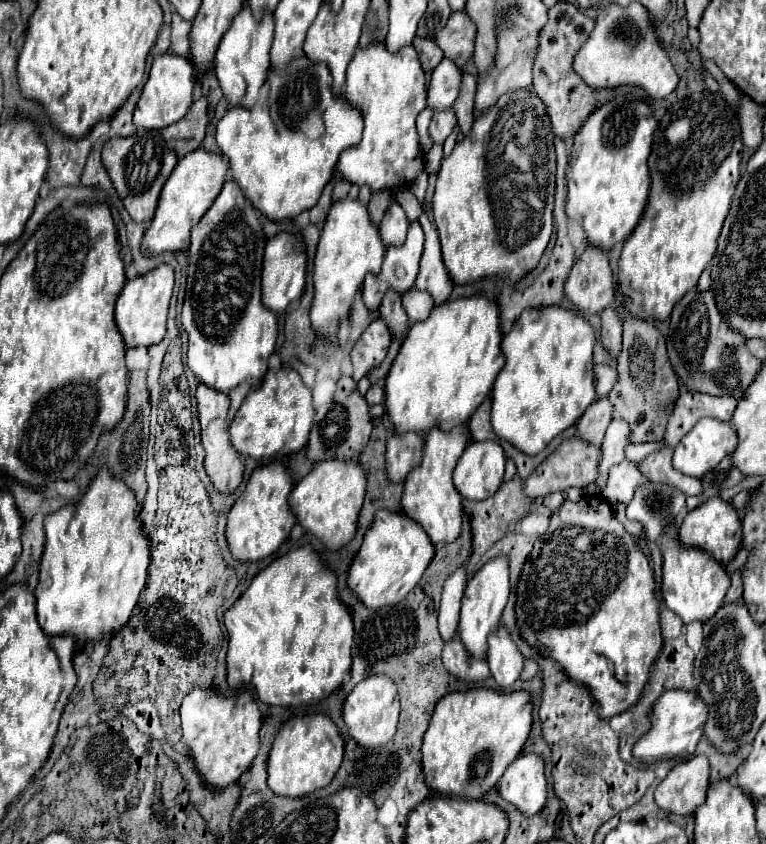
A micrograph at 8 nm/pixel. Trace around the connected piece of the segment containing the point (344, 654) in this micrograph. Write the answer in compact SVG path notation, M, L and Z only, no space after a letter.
M303 545L275 559L263 569L249 589L225 611L225 627L229 633L227 649L227 683L229 687L251 685L257 697L267 705L301 707L319 703L337 691L351 667L353 619L337 597L337 577L327 569L317 553Z

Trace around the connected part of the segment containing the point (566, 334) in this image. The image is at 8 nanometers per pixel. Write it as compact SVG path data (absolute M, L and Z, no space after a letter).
M559 305L543 309L525 309L521 313L513 329L501 341L501 351L505 355L505 369L499 371L495 379L493 411L491 411L491 425L497 437L507 439L525 455L537 455L563 429L577 423L577 419L595 399L593 361L591 361L595 337L597 337L595 329L579 313L563 309Z

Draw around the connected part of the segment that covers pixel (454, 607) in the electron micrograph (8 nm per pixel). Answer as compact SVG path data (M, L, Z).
M465 565L459 567L445 581L443 595L441 595L441 607L439 607L439 633L441 633L441 639L445 643L451 641L451 637L457 635L459 609L461 609L461 597L463 597L463 591L465 591L465 583L467 583Z

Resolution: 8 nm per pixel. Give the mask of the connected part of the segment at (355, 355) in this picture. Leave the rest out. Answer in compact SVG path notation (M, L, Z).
M375 319L363 331L363 335L357 339L357 343L351 351L351 361L353 361L353 369L355 369L353 379L355 381L365 377L369 369L377 367L385 359L389 343L391 343L391 333L389 333L387 325L381 319Z

